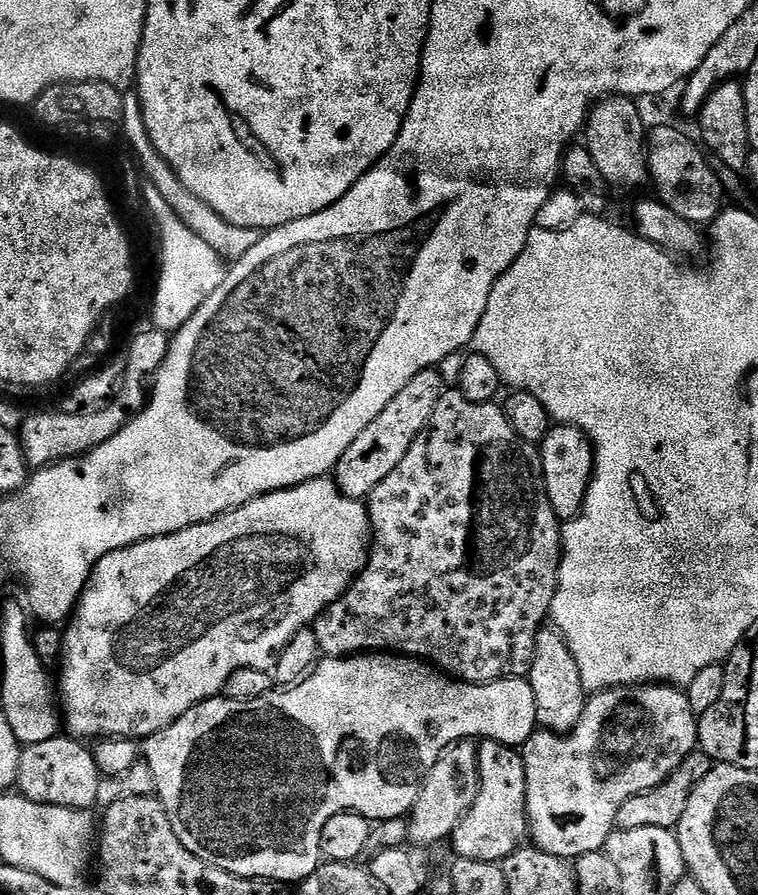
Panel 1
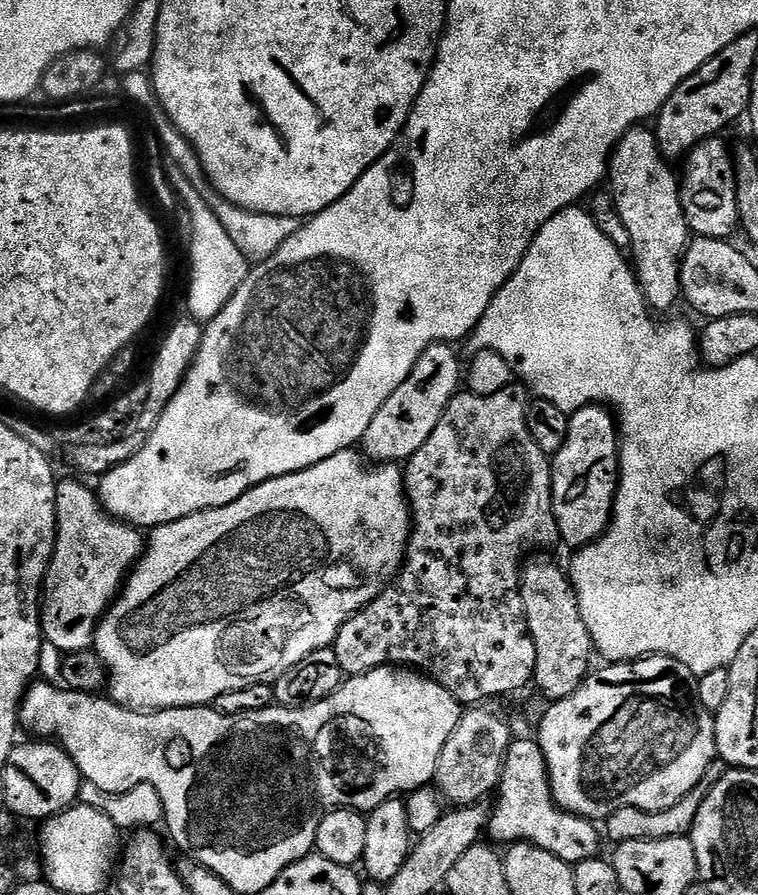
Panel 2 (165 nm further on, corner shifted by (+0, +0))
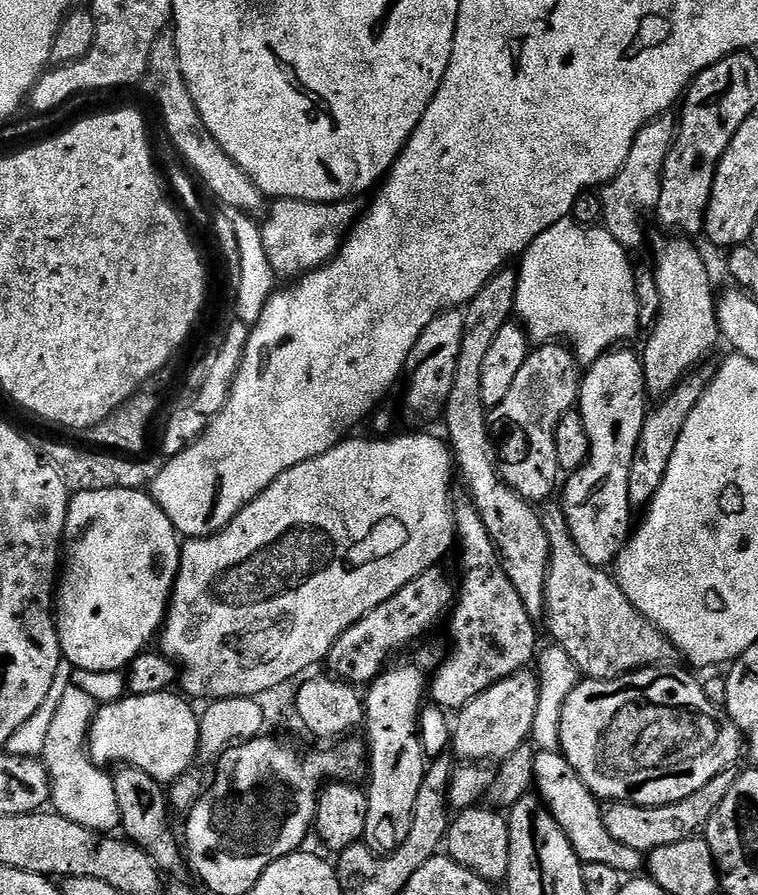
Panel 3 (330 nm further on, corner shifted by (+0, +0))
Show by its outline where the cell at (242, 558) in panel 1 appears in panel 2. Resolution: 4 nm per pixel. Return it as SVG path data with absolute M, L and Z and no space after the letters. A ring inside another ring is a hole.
M356 450L339 452L301 472L276 476L221 508L208 508L205 512L195 512L181 520L160 524L151 529L144 555L132 569L120 595L96 628L94 651L107 668L107 695L123 708L198 708L215 705L220 696L227 692L237 692L255 684L271 685L272 680L276 679L279 681L310 654L335 645L336 635L342 625L355 612L361 612L369 602L378 598L390 577L399 573L403 565L409 535L410 509L401 469L396 466L369 466Z

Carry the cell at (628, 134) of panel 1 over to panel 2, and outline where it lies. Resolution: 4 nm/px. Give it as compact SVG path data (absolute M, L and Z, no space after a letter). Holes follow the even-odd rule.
M637 126L630 129L612 149L606 177L613 205L629 234L630 260L634 265L636 280L640 283L640 290L644 294L645 305L653 313L668 312L675 306L676 299L678 301L681 299L680 261L684 258L684 249L690 243L690 229L680 201L680 182L677 173L672 173L668 168L671 167L660 153L655 131L648 126Z

